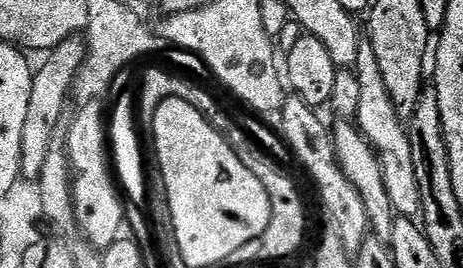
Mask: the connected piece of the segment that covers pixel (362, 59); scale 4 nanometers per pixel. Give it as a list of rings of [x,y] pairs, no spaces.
[[[370,37],[360,39],[353,68],[360,81],[360,107],[355,117],[357,126],[379,157],[386,192],[394,211],[402,217],[416,217],[421,212],[420,189],[417,188],[417,176],[413,167],[410,133],[397,112],[396,104],[389,96],[388,88],[385,87]]]

